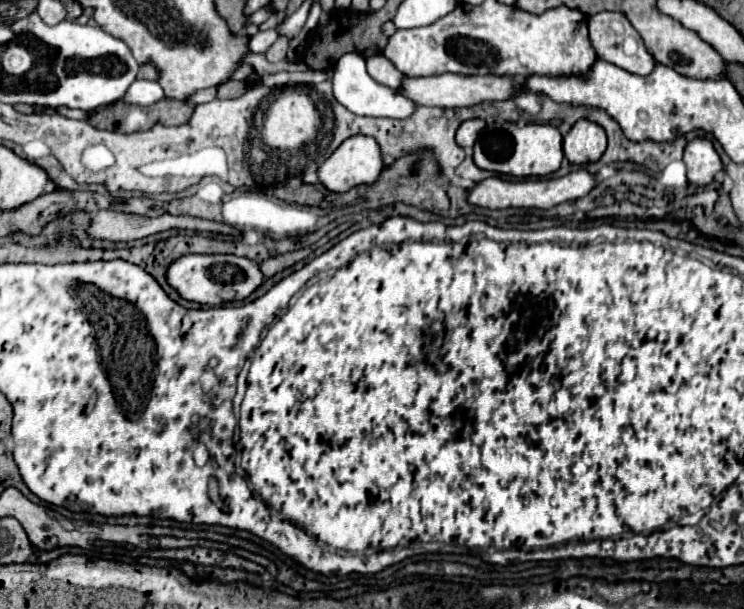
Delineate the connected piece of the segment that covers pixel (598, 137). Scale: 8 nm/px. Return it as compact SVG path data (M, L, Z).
M578 120L564 136L564 154L572 164L596 162L606 150L606 132L590 120Z

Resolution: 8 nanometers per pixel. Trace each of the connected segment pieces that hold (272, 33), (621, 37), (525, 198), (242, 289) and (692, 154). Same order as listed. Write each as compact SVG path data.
M278 26L276 28L270 28L270 30L264 30L264 32L258 32L256 36L250 38L250 52L254 54L260 54L260 52L266 52L278 38Z
M598 12L588 18L588 32L590 32L592 48L598 54L598 58L602 58L602 60L606 60L606 62L630 72L630 74L646 76L646 74L650 74L650 70L654 70L654 66L656 66L654 58L650 58L650 52L646 50L640 34L630 26L630 22L624 14Z
M580 168L574 170L562 178L538 178L538 180L522 180L522 182L506 182L500 178L488 178L478 182L470 192L468 200L470 204L482 206L482 208L552 208L568 200L578 200L586 196L592 188L598 186L598 180L588 170Z
M186 254L170 262L166 270L166 282L184 300L220 306L250 296L264 282L264 276L258 270L258 264L248 258L240 258L232 254Z
M694 138L684 148L684 164L688 168L688 180L698 186L706 186L722 170L720 156L712 142L706 138Z

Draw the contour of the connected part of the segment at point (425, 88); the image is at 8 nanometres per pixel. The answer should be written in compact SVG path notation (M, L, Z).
M436 74L436 76L404 76L398 92L412 100L416 106L442 106L442 108L464 108L492 100L506 100L518 90L506 82L506 76L464 76L464 74Z

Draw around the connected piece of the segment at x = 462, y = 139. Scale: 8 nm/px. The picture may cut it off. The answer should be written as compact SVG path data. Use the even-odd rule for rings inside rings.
M480 118L462 122L460 128L458 128L458 132L456 132L456 142L458 142L458 146L462 146L462 148L474 146L474 142L476 142L482 126L484 126L484 120L480 120Z

